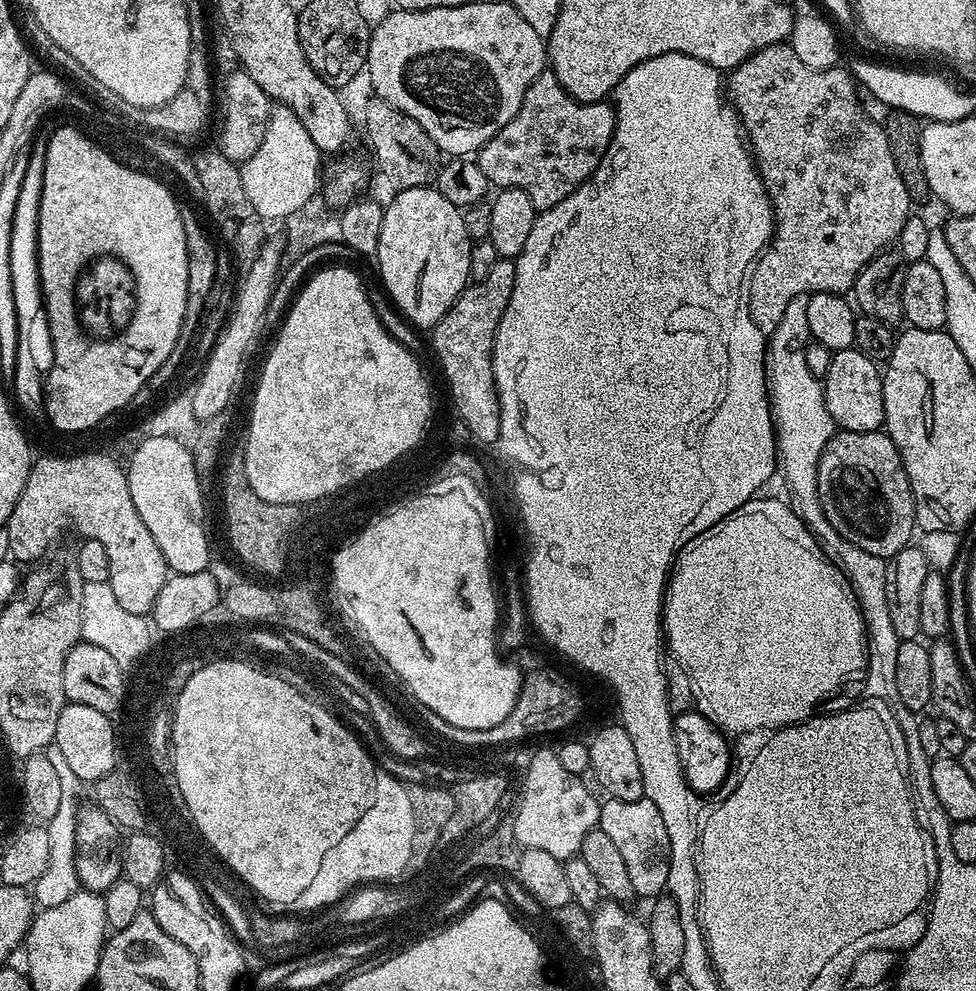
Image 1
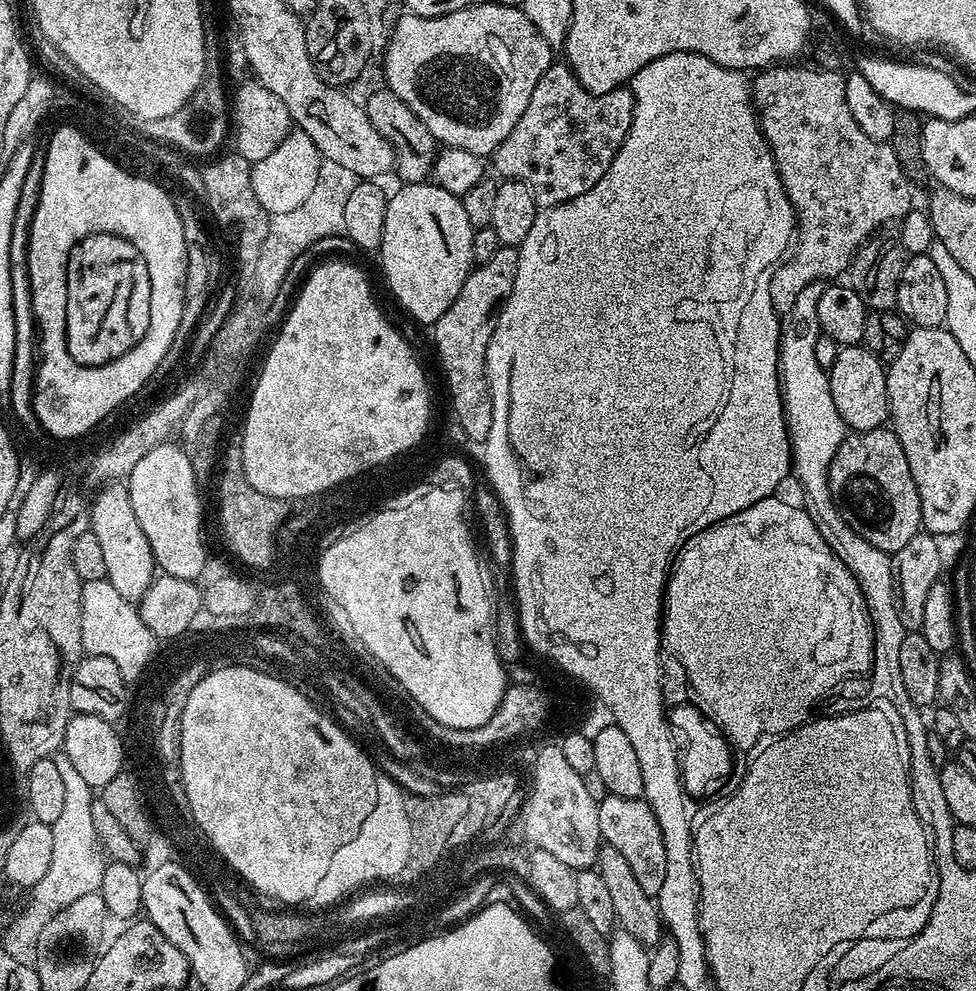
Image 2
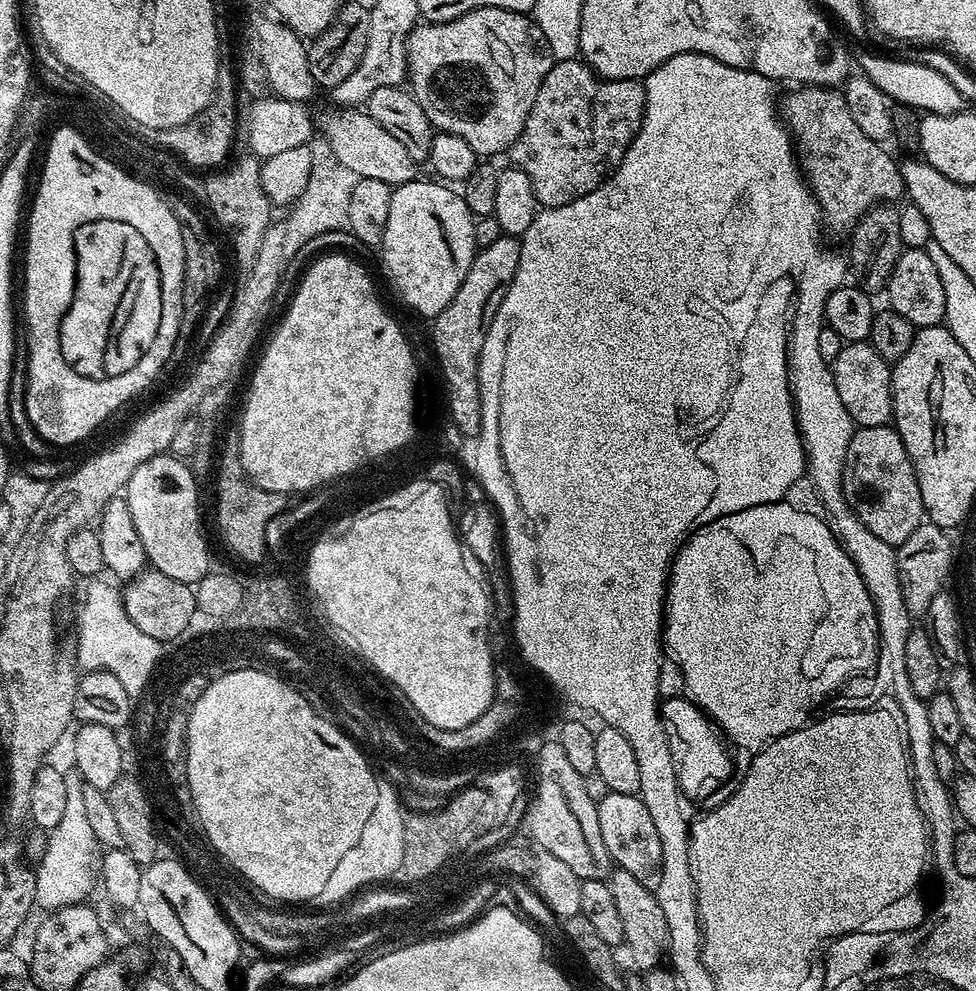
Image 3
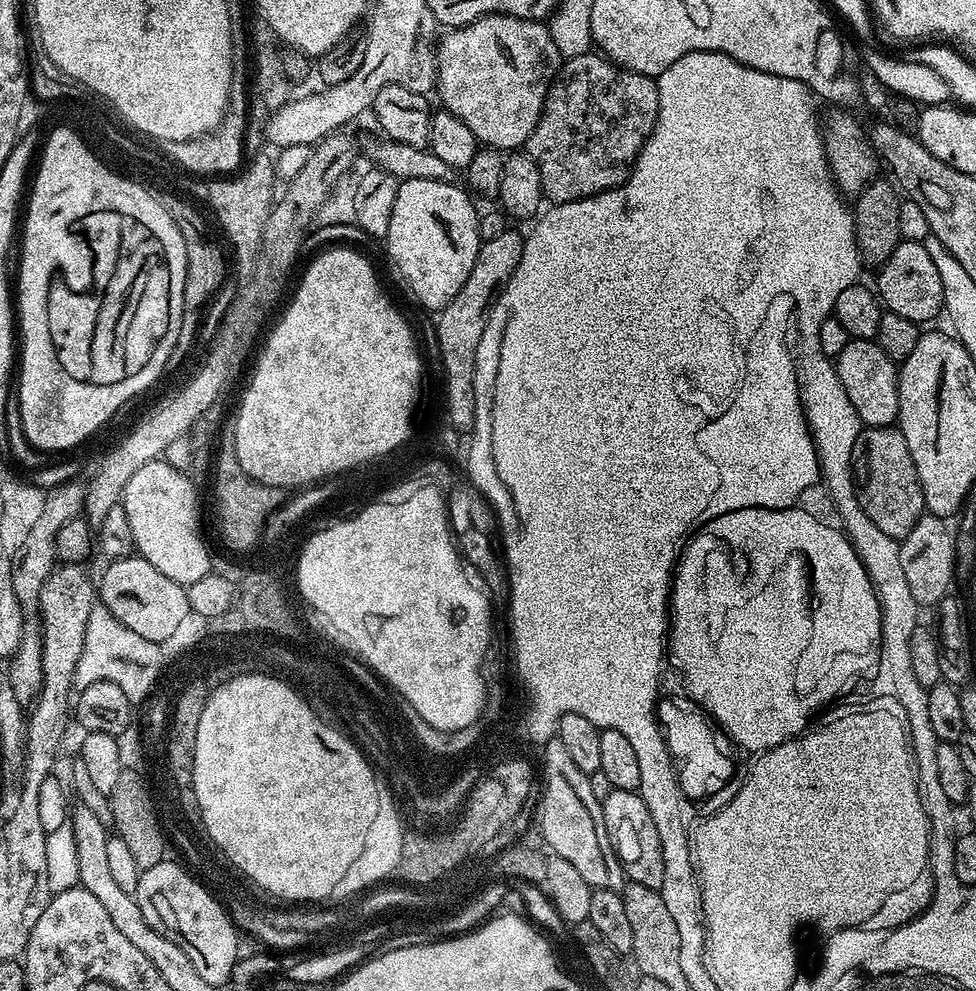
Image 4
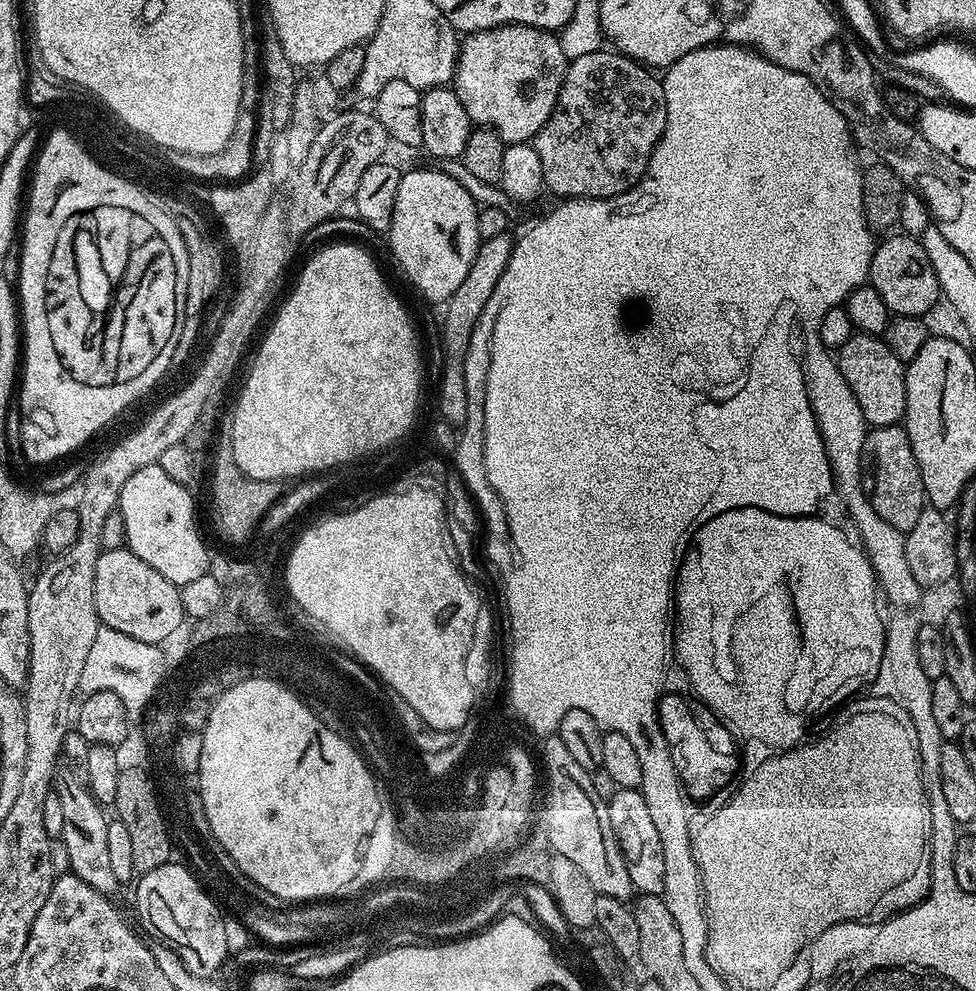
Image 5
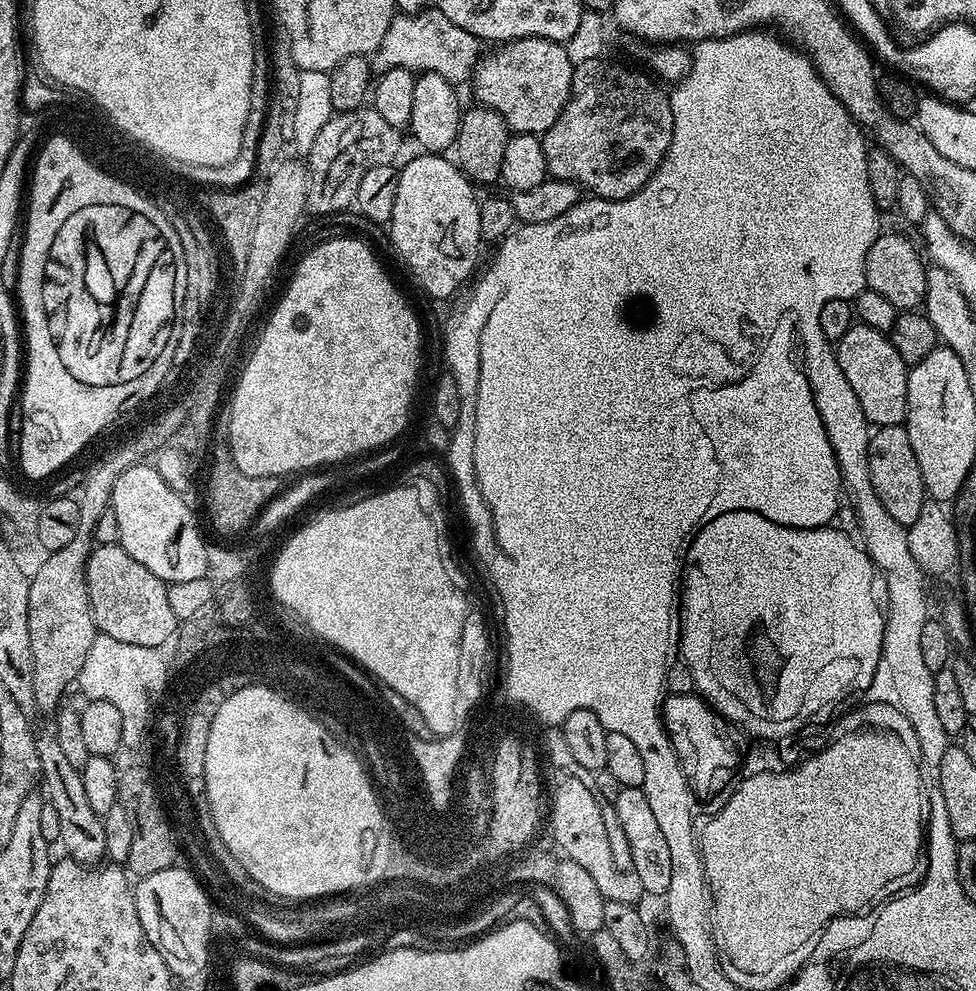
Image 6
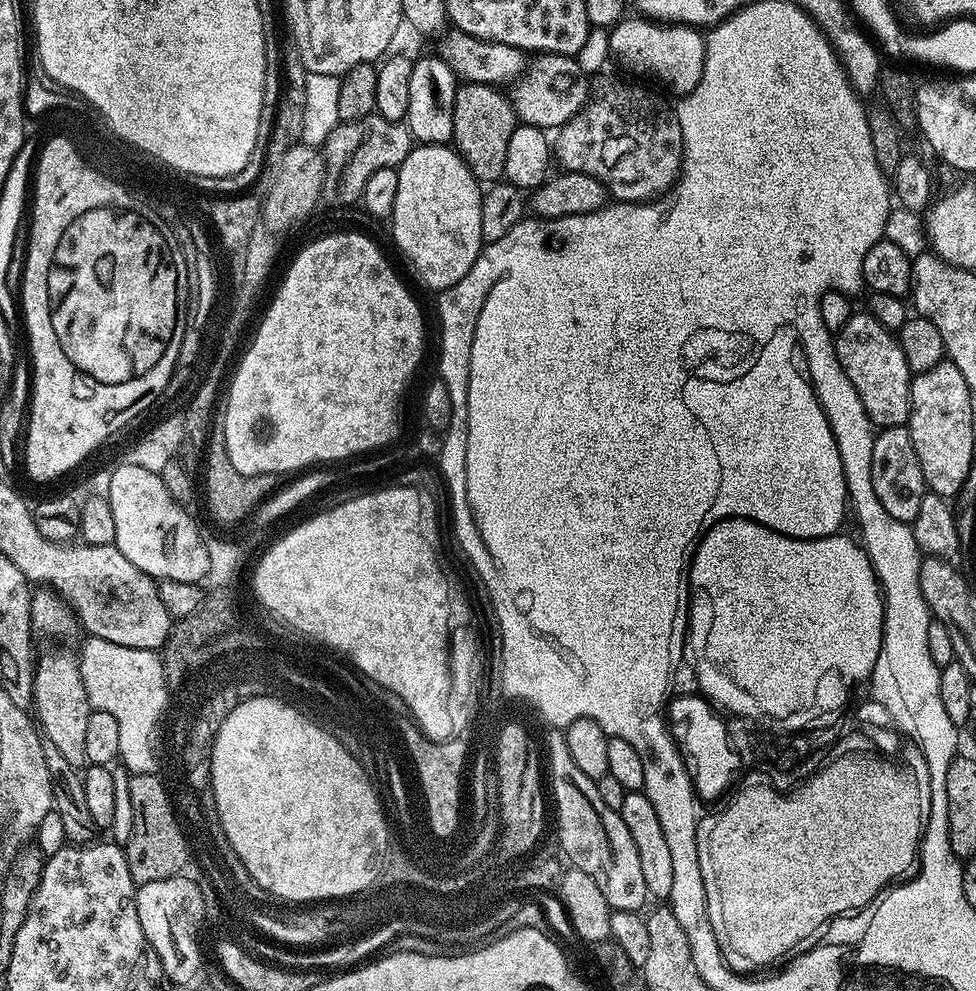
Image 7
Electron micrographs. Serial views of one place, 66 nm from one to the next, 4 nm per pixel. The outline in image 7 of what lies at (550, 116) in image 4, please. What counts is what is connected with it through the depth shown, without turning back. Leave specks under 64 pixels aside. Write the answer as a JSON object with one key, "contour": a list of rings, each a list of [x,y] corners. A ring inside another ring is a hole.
{"contour":[[[612,84],[593,95],[574,118],[570,118],[555,133],[554,160],[565,172],[581,172],[596,178],[607,195],[616,202],[648,202],[677,183],[684,161],[682,126],[673,105],[660,96],[639,88],[636,84]]]}

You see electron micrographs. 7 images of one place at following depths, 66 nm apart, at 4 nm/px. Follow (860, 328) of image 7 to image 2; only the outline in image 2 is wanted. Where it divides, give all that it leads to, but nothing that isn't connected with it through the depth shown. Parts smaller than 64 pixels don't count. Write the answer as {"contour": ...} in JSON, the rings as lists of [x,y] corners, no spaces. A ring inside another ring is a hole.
{"contour":[[[859,344],[841,347],[834,366],[827,369],[830,382],[830,394],[834,394],[834,406],[842,414],[845,429],[853,432],[865,432],[883,428],[889,423],[888,391],[886,390],[885,361],[879,360],[870,349]]]}

